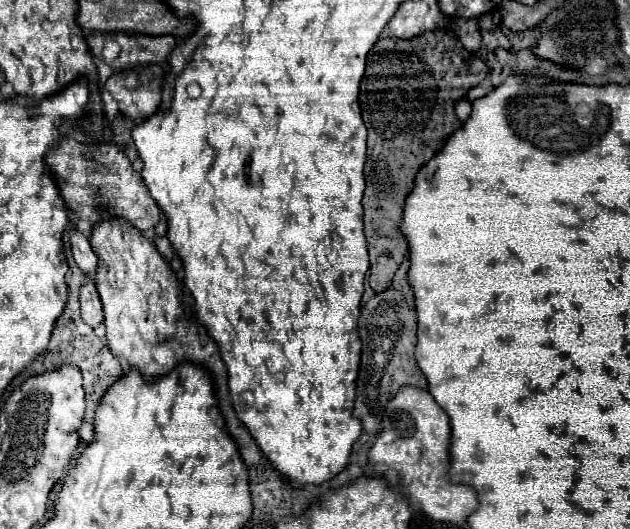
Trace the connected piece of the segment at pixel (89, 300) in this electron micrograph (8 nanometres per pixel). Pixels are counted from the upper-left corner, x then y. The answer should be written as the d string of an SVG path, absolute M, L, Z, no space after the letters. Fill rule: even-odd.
M87 282L81 286L79 302L81 302L81 318L85 320L85 324L89 324L91 328L97 328L103 322L103 308L93 282Z

